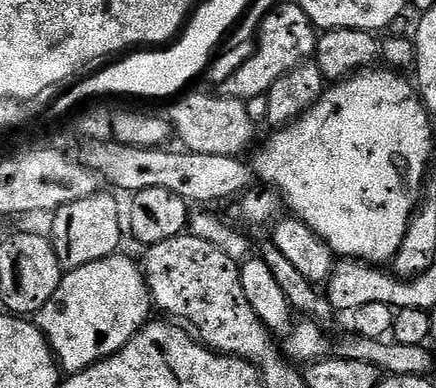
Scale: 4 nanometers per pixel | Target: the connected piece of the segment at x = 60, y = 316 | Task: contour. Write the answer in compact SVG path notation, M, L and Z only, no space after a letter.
M115 253L107 259L92 261L92 265L77 267L75 271L66 271L56 293L52 293L48 305L44 305L44 309L38 311L36 316L38 328L42 330L43 337L49 341L50 350L54 352L59 368L63 372L83 371L101 359L117 355L119 349L137 331L141 331L151 318L152 300L147 276L137 262L133 263L128 256L122 254Z

